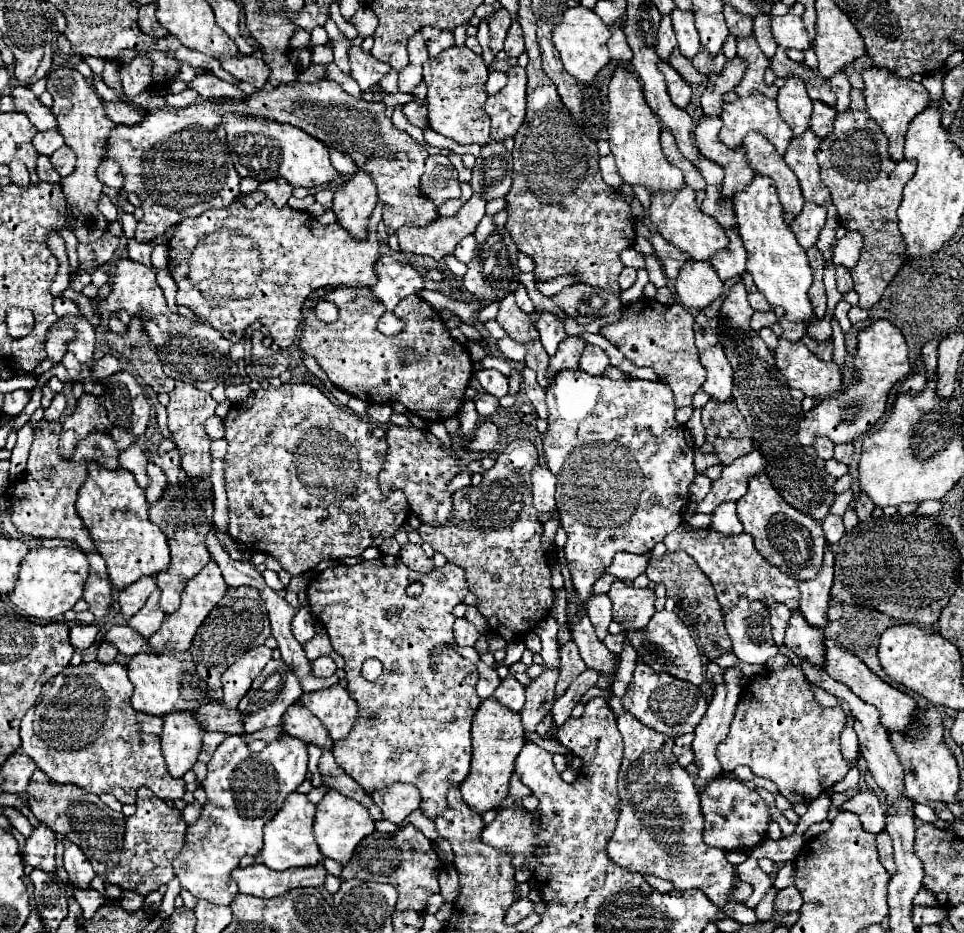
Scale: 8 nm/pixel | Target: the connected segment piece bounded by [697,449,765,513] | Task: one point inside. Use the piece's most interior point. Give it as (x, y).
(732, 485)

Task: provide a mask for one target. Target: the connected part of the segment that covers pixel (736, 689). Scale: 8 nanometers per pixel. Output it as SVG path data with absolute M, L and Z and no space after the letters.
M729 667L729 669L725 669L723 677L725 677L725 681L715 687L713 699L711 699L711 703L709 703L709 709L707 709L705 717L701 719L701 723L697 725L697 729L695 729L695 739L693 739L693 743L691 743L691 749L693 749L693 755L695 755L695 763L697 763L697 779L695 779L697 791L701 791L705 785L709 785L709 781L715 781L715 777L723 775L723 769L721 769L721 765L719 765L719 761L717 761L717 757L715 757L715 749L717 749L717 745L719 745L719 743L727 737L727 733L729 733L729 725L731 725L731 721L733 721L733 713L735 713L735 707L737 707L737 699L739 699L741 689L743 689L741 683L739 683L739 681L745 677L745 675L741 673L741 669Z

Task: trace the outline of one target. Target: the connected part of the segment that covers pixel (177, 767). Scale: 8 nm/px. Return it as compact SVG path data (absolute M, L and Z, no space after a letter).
M167 713L161 743L169 773L183 777L195 765L203 745L203 731L195 713Z

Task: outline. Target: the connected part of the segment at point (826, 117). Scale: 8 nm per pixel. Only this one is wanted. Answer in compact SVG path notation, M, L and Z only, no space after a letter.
M821 101L813 103L813 115L811 115L811 123L809 129L813 129L813 133L817 133L817 137L827 137L833 129L833 121L835 121L837 111Z

